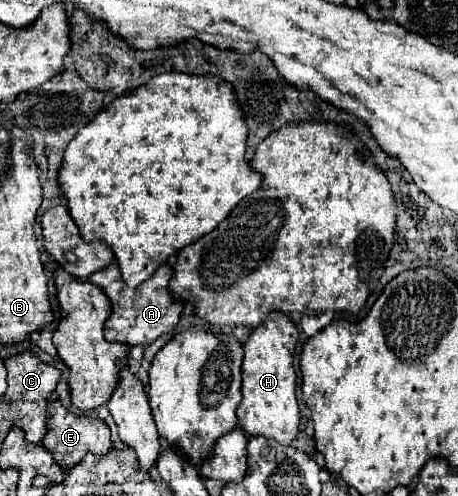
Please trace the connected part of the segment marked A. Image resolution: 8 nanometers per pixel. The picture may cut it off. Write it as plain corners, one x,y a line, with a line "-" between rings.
114,262
108,264
106,268
94,272
88,280
92,284
100,286
106,292
106,296
110,298
110,302
112,302
112,314
108,316
108,320
104,324
104,336
110,342
122,342
122,344
134,346
134,344
150,344
158,336
170,332
178,324
182,308
184,308
184,304
168,288
168,282
170,282
172,274
174,274
174,268
168,262
164,262
154,272
154,276
150,280
146,280
138,288
130,288
122,280
120,268

